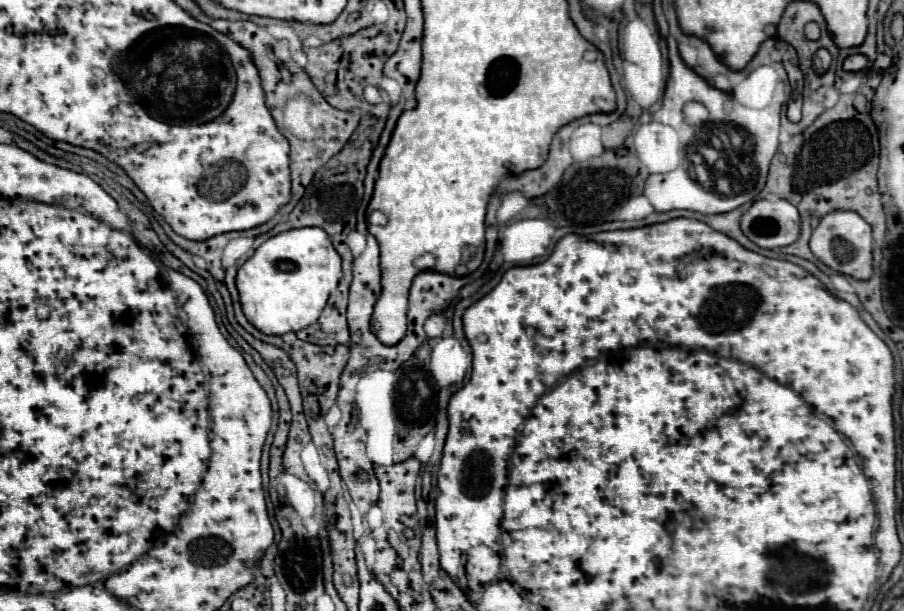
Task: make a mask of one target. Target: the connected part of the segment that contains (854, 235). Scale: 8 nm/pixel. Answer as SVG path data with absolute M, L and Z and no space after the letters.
M845 210L829 212L819 222L819 226L811 236L811 252L835 272L847 274L855 280L869 280L873 276L871 248L873 248L871 226L857 212L845 212Z

